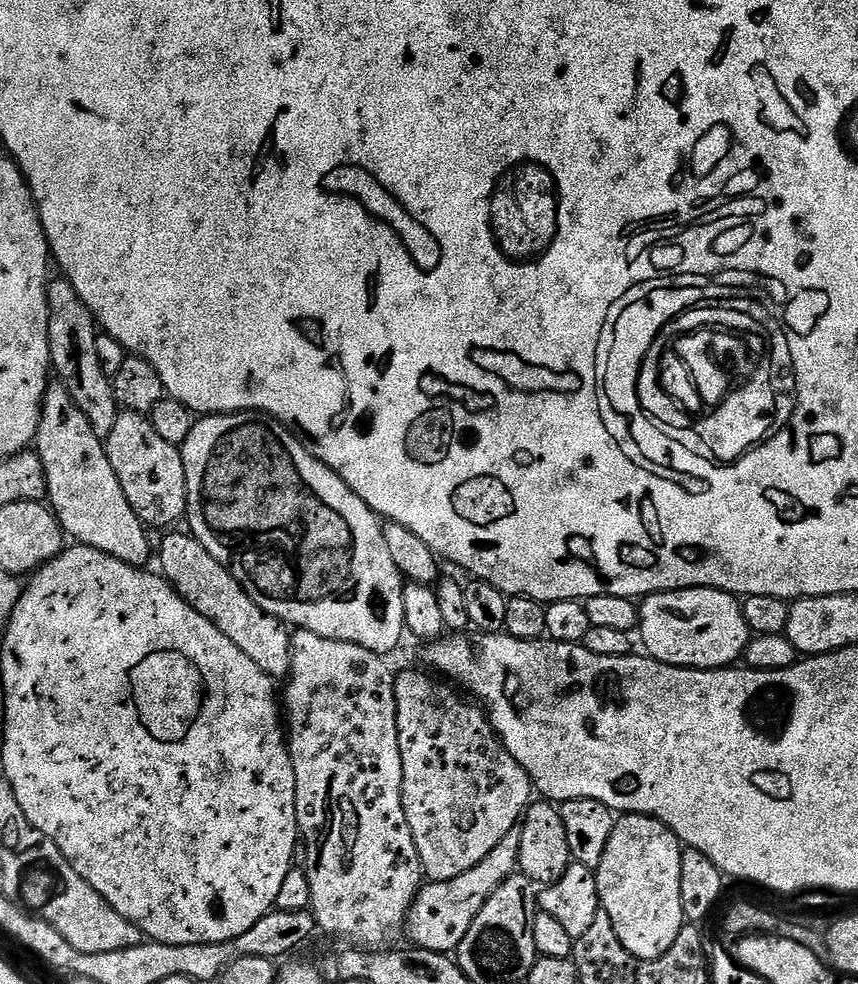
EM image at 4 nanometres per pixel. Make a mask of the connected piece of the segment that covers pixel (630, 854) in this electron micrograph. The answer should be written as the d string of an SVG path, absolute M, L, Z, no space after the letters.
M621 815L610 834L610 842L606 842L602 862L594 871L601 909L610 914L618 942L643 960L665 956L686 923L682 910L680 839L652 816Z

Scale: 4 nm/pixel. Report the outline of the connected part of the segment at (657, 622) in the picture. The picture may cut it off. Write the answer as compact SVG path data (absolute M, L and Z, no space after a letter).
M683 588L680 592L656 592L653 596L645 596L638 604L638 640L644 643L643 651L651 659L662 662L666 666L678 666L679 668L726 668L737 663L736 660L745 655L748 651L750 633L746 626L746 618L740 609L741 601L731 596L729 592L723 592L717 588Z

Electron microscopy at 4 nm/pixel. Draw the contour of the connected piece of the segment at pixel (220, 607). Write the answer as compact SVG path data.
M172 530L167 533L168 536L161 544L158 544L158 556L160 552L160 568L165 580L172 585L172 588L181 598L185 600L194 610L198 610L198 614L202 614L202 618L206 618L210 622L214 622L214 626L218 626L218 630L222 630L222 634L226 634L226 638L230 638L230 642L234 642L234 646L238 646L238 650L242 650L242 654L246 654L246 658L250 658L250 662L255 662L267 676L273 678L287 677L292 671L292 637L290 635L289 625L283 620L279 620L276 616L270 615L266 610L262 610L262 606L255 604L246 594L246 590L236 581L234 574L222 562L218 562L214 558L214 554L210 554L210 550L206 550L206 546L202 546L196 541L196 537L187 531L176 532L180 530Z

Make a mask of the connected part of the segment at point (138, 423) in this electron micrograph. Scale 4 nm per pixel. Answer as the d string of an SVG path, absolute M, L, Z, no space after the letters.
M121 411L114 422L114 430L104 440L104 449L122 482L122 491L126 493L126 502L138 514L140 521L149 529L171 529L185 519L188 511L188 491L183 451L177 445L165 442L154 430L151 419L139 412Z

